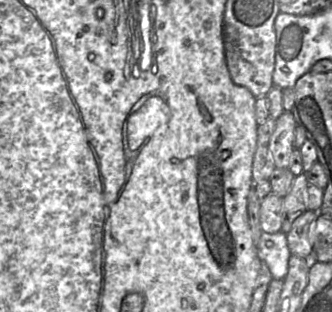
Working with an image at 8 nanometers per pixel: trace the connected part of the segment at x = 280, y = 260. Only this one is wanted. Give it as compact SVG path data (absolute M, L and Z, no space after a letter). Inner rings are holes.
M282 231L262 232L257 248L261 261L268 266L272 278L283 280L287 275L291 256L287 235Z

